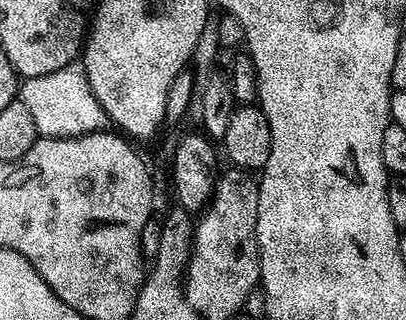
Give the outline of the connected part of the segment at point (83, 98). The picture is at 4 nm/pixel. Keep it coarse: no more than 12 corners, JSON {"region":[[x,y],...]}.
{"region":[[78,64],[25,79],[43,138],[97,134],[106,113]]}

